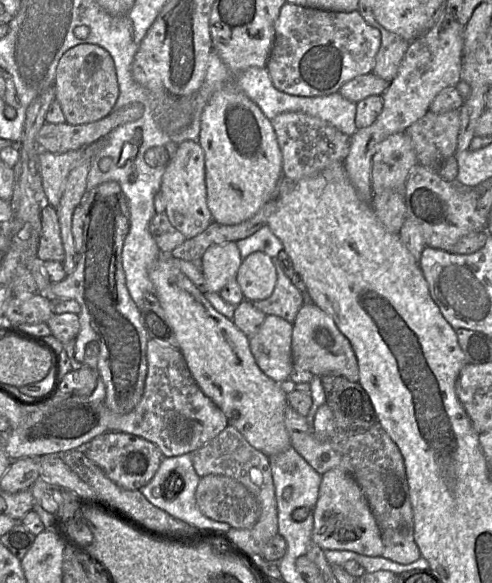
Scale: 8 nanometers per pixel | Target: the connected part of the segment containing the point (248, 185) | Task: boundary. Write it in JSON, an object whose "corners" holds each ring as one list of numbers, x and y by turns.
{"corners":[[234,79,230,83,217,89,200,113,200,133,198,143,202,147,205,155,205,182,207,190,207,204,214,221,223,225,236,225,253,217,268,202,275,199,279,192,280,182,283,178,283,156,278,143,277,135,272,127,272,122,267,118,262,110,236,85]]}

